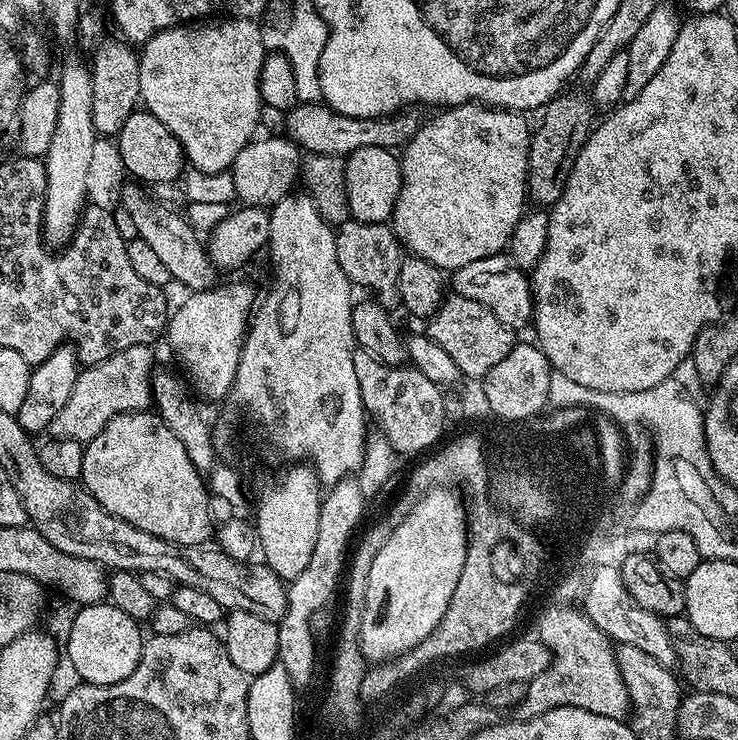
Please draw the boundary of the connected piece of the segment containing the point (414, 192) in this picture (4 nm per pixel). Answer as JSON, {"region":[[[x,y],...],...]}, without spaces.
{"region":[[[478,103],[457,104],[445,107],[437,111],[433,120],[425,119],[420,128],[402,149],[400,156],[400,173],[402,174],[402,186],[396,199],[396,205],[392,211],[390,227],[396,233],[401,245],[411,255],[421,256],[426,262],[438,266],[441,270],[455,270],[469,265],[478,259],[490,258],[492,255],[503,253],[508,247],[510,234],[514,234],[514,226],[518,226],[518,218],[522,218],[526,211],[526,185],[528,182],[528,142],[530,139],[530,124],[519,112],[509,112],[506,108],[489,108]]]}

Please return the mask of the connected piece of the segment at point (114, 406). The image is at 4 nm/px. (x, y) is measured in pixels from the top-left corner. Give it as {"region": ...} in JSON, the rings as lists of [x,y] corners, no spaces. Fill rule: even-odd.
{"region":[[[147,344],[130,346],[130,350],[122,350],[110,358],[106,358],[97,364],[90,364],[81,367],[78,378],[74,382],[74,390],[70,398],[66,398],[66,403],[62,410],[58,410],[55,415],[50,432],[57,440],[78,440],[87,442],[98,438],[102,430],[113,418],[122,415],[124,412],[143,412],[152,404],[152,378],[154,367],[152,368],[152,351]]]}

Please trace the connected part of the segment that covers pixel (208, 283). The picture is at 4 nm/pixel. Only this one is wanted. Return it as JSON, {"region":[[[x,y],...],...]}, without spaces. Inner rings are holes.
{"region":[[[129,182],[119,189],[119,203],[130,214],[139,239],[146,241],[158,254],[158,259],[170,270],[175,283],[185,284],[188,290],[206,289],[217,283],[217,269],[209,260],[208,249],[201,233],[188,225],[187,219],[164,204],[155,204],[139,183]]]}

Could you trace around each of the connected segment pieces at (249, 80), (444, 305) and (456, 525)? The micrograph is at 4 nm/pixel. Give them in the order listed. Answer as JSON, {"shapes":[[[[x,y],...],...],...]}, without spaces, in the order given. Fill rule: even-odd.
{"shapes":[[[[212,18],[207,22],[176,24],[154,34],[139,49],[140,99],[181,144],[185,161],[205,173],[227,173],[238,152],[257,135],[262,101],[260,75],[266,49],[261,25],[252,18]]],[[[455,294],[445,295],[427,324],[426,335],[438,342],[438,346],[442,346],[446,354],[450,354],[454,366],[458,366],[461,377],[464,378],[482,378],[487,372],[494,370],[494,366],[498,366],[498,362],[502,362],[502,358],[510,354],[514,343],[513,329],[500,322],[486,306]]],[[[441,486],[426,494],[412,510],[410,510],[405,520],[395,525],[390,538],[385,545],[378,548],[376,556],[372,562],[367,564],[368,585],[364,588],[364,609],[358,612],[360,618],[359,626],[359,648],[368,662],[381,662],[386,660],[395,660],[410,652],[414,646],[422,643],[427,636],[432,633],[442,622],[442,614],[446,614],[446,606],[450,602],[450,594],[454,594],[454,586],[458,586],[458,578],[462,574],[462,566],[466,562],[466,550],[468,549],[468,517],[465,515],[465,501],[451,487]]]]}

